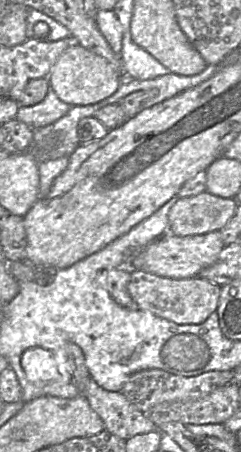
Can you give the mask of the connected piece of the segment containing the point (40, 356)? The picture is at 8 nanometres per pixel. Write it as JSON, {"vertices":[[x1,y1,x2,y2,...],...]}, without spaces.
{"vertices":[[29,348,21,356,21,365,33,383,58,379,58,368,53,354,43,348]]}

